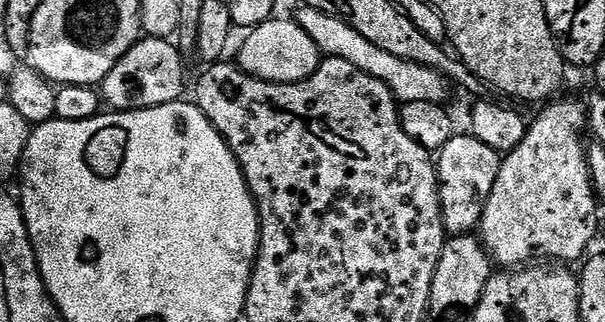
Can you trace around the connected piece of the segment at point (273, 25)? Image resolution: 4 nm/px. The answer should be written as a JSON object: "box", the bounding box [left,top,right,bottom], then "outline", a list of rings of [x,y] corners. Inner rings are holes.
{"box":[238,18,322,83],"outline":[[[291,18],[267,19],[245,35],[248,36],[240,47],[238,66],[255,79],[265,79],[271,83],[297,83],[310,77],[318,69],[322,58],[318,45],[314,45],[314,41],[310,41],[310,36],[306,34],[306,29],[302,29]]]}

